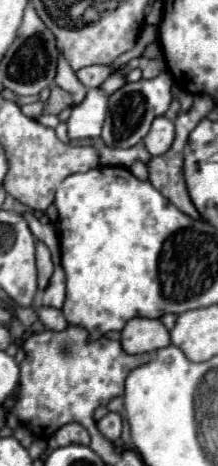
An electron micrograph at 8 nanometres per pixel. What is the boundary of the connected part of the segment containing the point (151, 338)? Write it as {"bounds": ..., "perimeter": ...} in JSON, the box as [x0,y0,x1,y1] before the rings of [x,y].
{"bounds":[121,319,171,353],"perimeter":[[[131,319],[121,331],[121,345],[127,353],[151,353],[171,345],[169,331],[159,319]]]}

